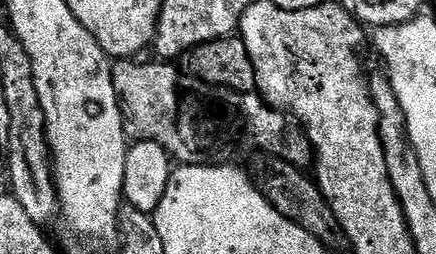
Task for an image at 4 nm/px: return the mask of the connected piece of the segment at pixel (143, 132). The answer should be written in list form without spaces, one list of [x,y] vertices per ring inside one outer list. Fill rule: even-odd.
[[[121,58],[113,64],[113,85],[125,115],[126,137],[159,142],[178,165],[225,166],[240,148],[250,148],[253,154],[281,156],[302,170],[312,165],[313,148],[308,136],[291,123],[286,113],[271,107],[256,91],[215,88],[180,67],[172,68],[169,62],[133,63],[137,62]]]

